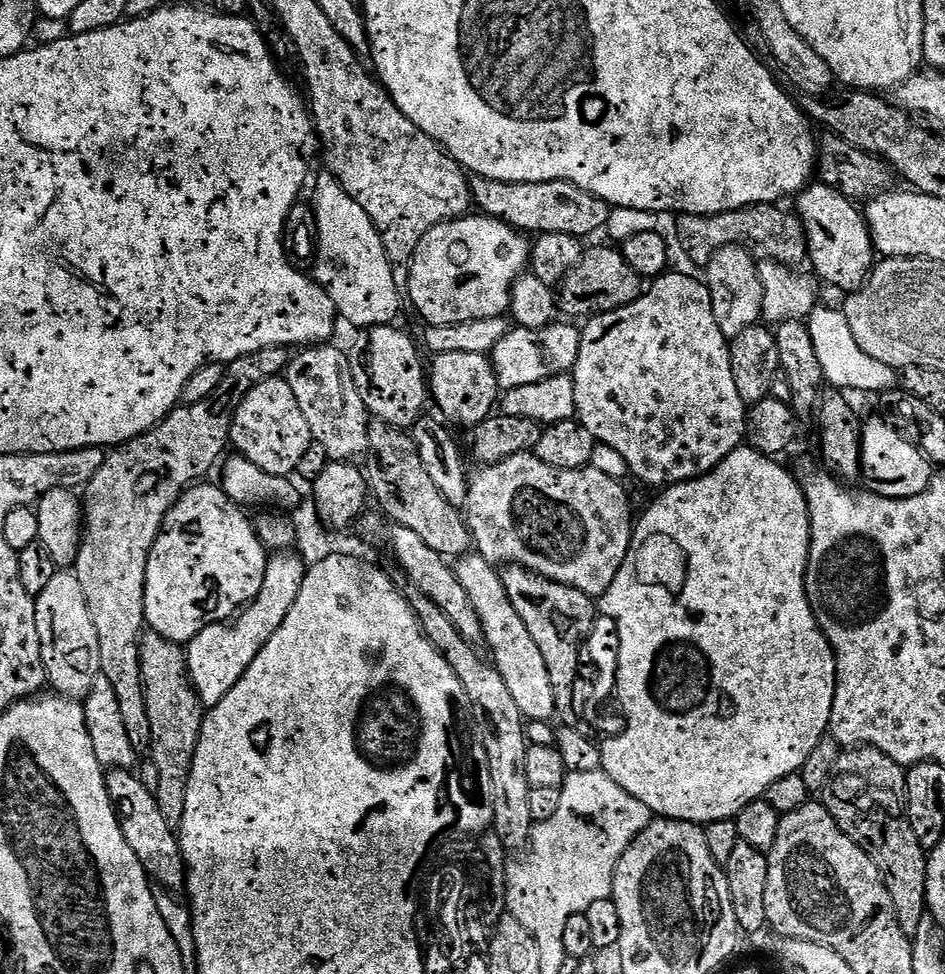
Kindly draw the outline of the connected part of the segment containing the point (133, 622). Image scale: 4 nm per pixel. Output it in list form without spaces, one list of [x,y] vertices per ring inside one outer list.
[[[266,348],[231,361],[225,367],[218,390],[214,390],[210,398],[202,398],[202,402],[193,404],[181,403],[173,408],[161,424],[155,424],[149,432],[113,447],[105,455],[98,474],[94,474],[94,478],[90,478],[90,482],[83,489],[82,535],[74,571],[78,582],[82,582],[82,590],[86,590],[86,606],[90,606],[90,618],[94,618],[94,626],[98,629],[100,675],[110,678],[110,686],[114,686],[118,707],[122,709],[126,734],[138,754],[145,753],[152,744],[140,665],[140,641],[146,632],[144,595],[148,551],[152,549],[163,529],[169,510],[175,506],[177,498],[184,493],[185,488],[203,481],[207,477],[204,475],[215,466],[216,459],[218,464],[225,455],[224,447],[229,447],[232,434],[232,416],[242,398],[250,394],[250,390],[254,390],[254,386],[258,386],[263,380],[279,377],[287,369],[289,359],[289,349]]]

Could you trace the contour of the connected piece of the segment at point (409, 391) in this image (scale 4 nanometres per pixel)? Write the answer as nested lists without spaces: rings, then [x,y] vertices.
[[[379,324],[367,329],[360,340],[360,348],[351,349],[352,373],[362,394],[362,402],[369,413],[390,426],[408,430],[425,415],[424,403],[429,403],[430,389],[426,375],[426,364],[420,361],[421,349],[403,332],[392,324]]]

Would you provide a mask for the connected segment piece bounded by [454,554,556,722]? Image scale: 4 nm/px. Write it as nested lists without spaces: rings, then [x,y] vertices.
[[[469,554],[459,557],[454,567],[458,582],[462,582],[466,594],[470,594],[470,602],[474,602],[474,610],[478,610],[484,631],[483,643],[488,643],[493,656],[491,659],[498,674],[502,674],[502,682],[506,682],[518,710],[522,710],[525,721],[551,721],[556,716],[556,703],[554,686],[550,686],[550,670],[546,670],[546,662],[534,638],[530,638],[530,630],[526,630],[522,618],[518,618],[518,610],[514,610],[514,602],[510,602],[506,594],[506,586],[497,565],[479,554]]]

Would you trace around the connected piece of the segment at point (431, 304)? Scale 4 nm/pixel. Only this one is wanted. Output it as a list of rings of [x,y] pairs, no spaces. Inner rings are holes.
[[[483,214],[445,220],[422,238],[408,268],[406,296],[428,324],[457,324],[503,316],[512,303],[514,282],[529,264],[529,237],[509,224]]]

